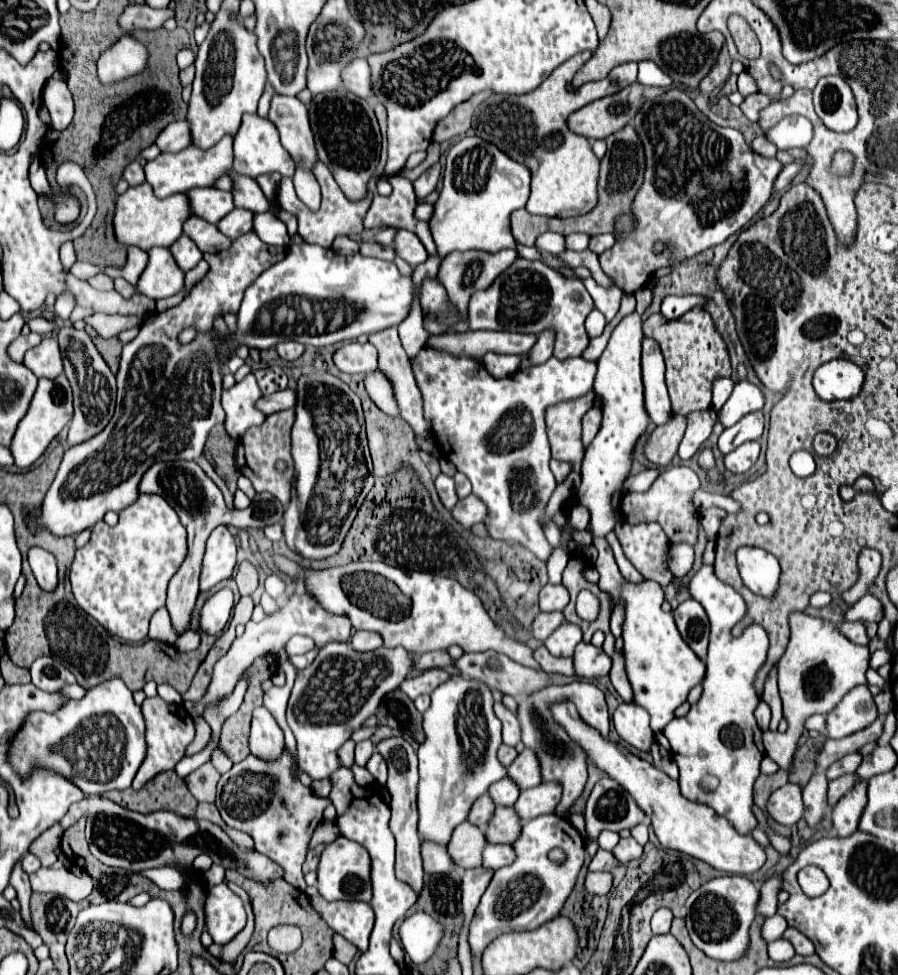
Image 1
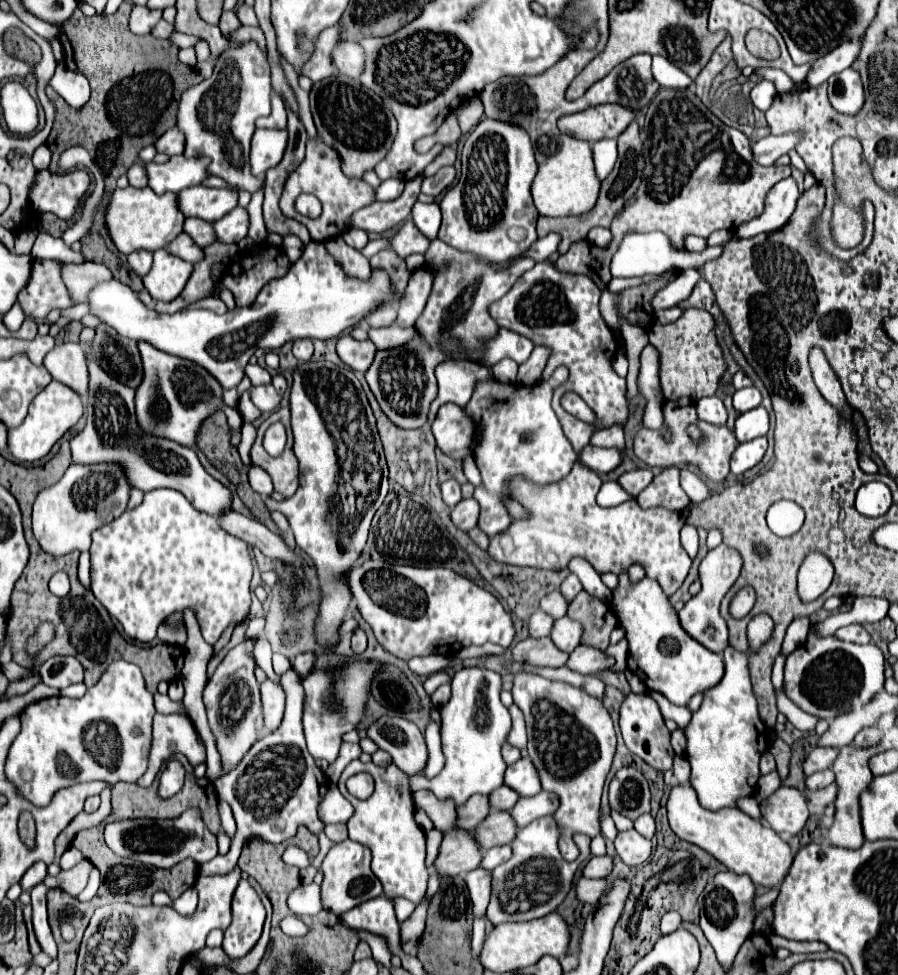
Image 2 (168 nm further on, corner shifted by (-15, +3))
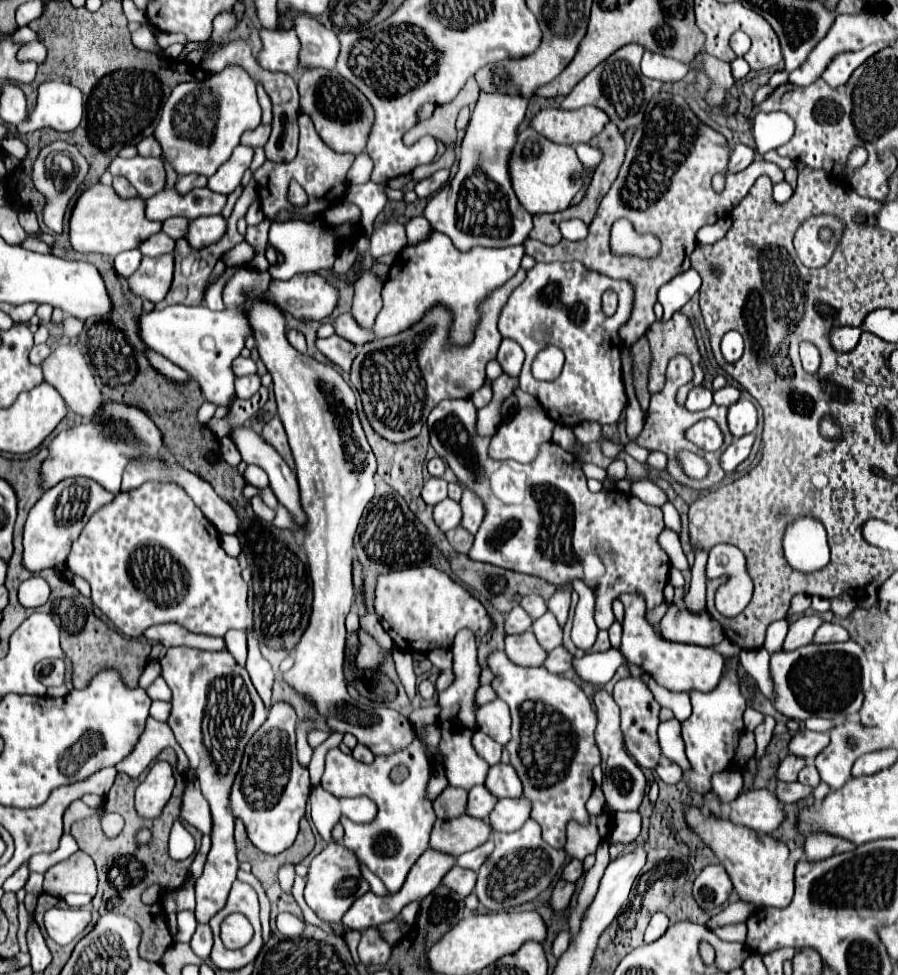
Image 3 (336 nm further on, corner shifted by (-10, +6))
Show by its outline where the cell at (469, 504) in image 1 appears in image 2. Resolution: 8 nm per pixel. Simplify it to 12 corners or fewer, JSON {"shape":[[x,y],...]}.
{"shape":[[474,498],[452,508],[452,520],[460,530],[478,526],[480,504]]}

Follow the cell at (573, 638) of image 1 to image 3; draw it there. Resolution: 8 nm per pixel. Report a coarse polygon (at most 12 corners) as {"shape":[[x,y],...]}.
{"shape":[[551,613],[535,619],[539,645],[551,651],[563,643],[563,629]]}

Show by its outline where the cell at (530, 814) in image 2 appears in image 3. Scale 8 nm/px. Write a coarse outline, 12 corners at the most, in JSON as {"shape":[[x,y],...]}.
{"shape":[[499,799],[487,823],[493,831],[511,833],[529,819],[529,805]]}

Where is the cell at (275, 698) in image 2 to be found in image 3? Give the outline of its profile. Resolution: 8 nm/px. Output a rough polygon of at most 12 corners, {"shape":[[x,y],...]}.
{"shape":[[247,631],[247,671],[263,703],[271,701],[273,669]]}

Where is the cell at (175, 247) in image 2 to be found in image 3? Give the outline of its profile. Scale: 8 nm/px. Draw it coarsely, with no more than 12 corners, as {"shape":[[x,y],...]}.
{"shape":[[161,231],[139,245],[147,257],[171,253],[175,241]]}

